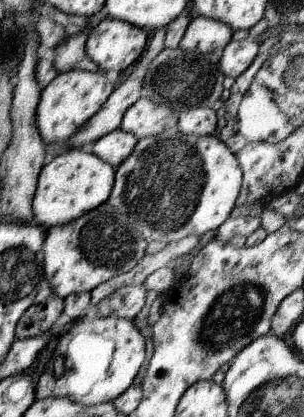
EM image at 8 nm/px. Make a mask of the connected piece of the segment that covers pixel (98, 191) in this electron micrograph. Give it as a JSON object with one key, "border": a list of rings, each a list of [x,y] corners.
{"border":[[[81,148],[58,154],[52,162],[42,167],[38,175],[38,186],[32,199],[34,223],[49,229],[72,222],[90,210],[96,210],[110,198],[116,180],[115,174],[110,163],[104,162],[94,153],[84,152]]]}

